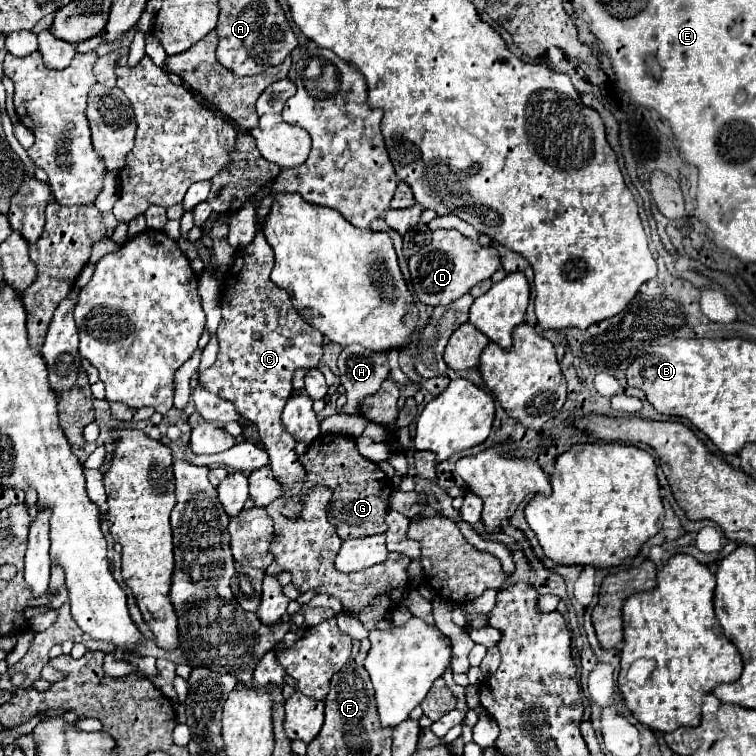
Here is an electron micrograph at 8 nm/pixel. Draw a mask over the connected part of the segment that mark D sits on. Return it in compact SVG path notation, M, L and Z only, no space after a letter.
M437 229L427 247L421 247L417 255L409 257L409 271L415 293L421 303L437 307L457 301L461 295L469 293L473 285L483 279L489 279L501 267L499 255L491 247L483 247L455 229Z

